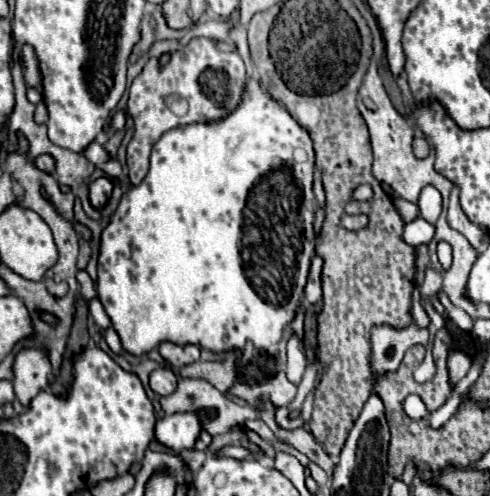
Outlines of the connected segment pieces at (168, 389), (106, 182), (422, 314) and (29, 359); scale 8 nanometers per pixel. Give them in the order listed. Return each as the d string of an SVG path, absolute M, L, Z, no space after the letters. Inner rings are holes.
M158 368L150 376L150 388L160 396L170 396L176 390L176 376L168 368Z
M104 176L104 178L94 180L94 182L90 184L90 202L92 202L92 206L102 208L102 206L108 202L114 184L116 184L116 180L110 178L110 176Z
M414 288L412 292L412 320L418 328L428 328L430 326L430 318L424 310L424 304L422 304L422 296L420 296L420 290Z
M22 348L12 364L14 392L22 406L28 406L36 392L46 390L52 376L52 364L46 348Z

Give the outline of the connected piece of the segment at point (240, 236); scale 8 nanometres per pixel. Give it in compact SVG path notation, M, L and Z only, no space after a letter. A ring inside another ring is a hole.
M248 78L244 86L244 96L236 110L226 114L220 120L204 122L204 124L186 124L168 130L162 138L154 144L150 156L150 170L146 178L124 192L116 212L112 214L108 226L102 230L100 238L100 254L98 254L98 300L104 304L114 330L118 332L122 346L130 354L146 354L148 350L156 348L160 342L174 342L174 344L194 344L198 348L206 348L208 352L222 354L226 350L244 350L246 342L252 342L256 350L270 350L282 340L284 328L294 320L296 312L302 306L304 288L310 274L310 260L316 254L316 232L314 232L314 214L318 210L318 202L312 188L312 172L294 174L292 168L292 152L302 148L308 154L312 164L314 148L310 134L290 116L284 104L276 102L256 78Z

